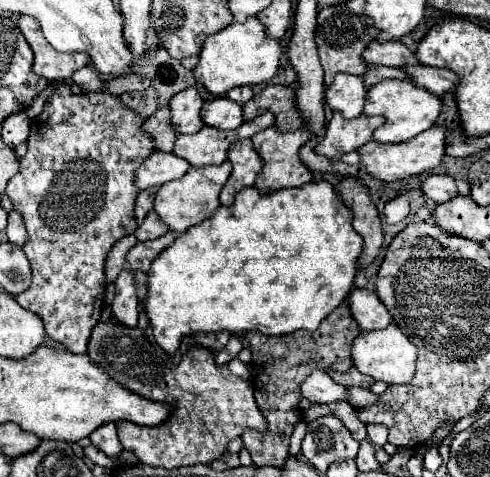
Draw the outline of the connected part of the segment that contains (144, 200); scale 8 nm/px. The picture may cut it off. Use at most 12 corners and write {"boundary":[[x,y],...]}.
{"boundary":[[157,186],[139,192],[135,216],[141,222],[151,210]]}

